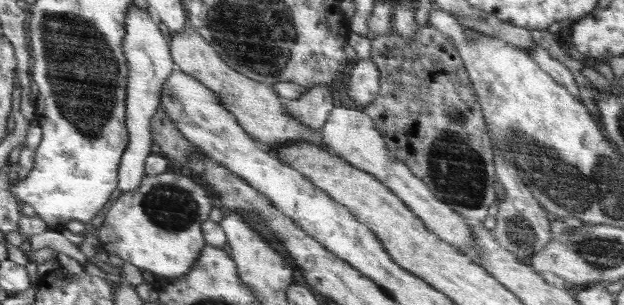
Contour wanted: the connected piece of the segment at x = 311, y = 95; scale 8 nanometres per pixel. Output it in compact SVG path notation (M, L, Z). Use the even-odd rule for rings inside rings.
M316 85L304 89L297 100L284 99L284 109L303 125L320 130L327 123L333 109L330 85Z

